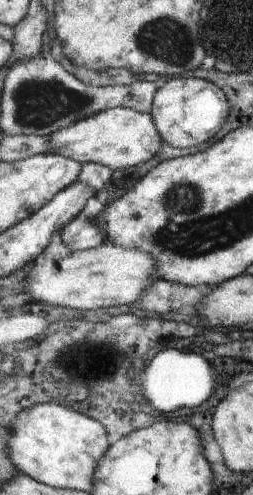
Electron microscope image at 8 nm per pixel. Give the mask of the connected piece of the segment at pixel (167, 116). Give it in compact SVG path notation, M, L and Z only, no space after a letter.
M178 77L169 78L155 92L150 114L162 141L176 148L194 148L210 140L224 126L228 112L230 105L220 87L196 77Z

